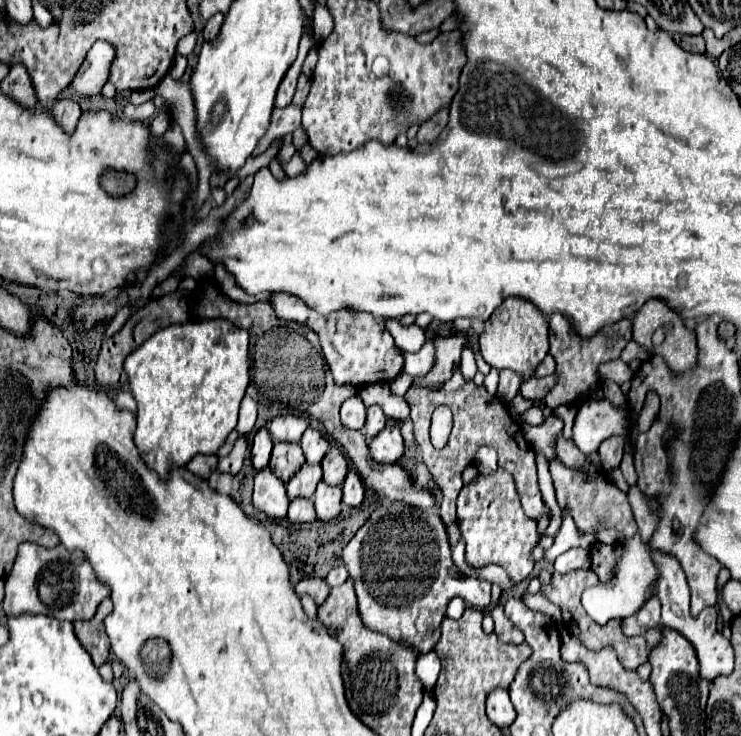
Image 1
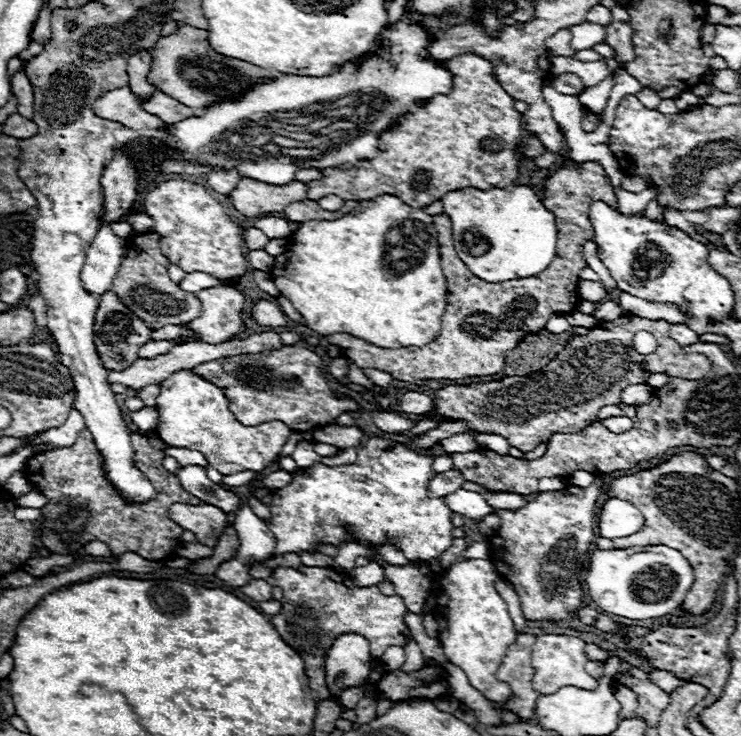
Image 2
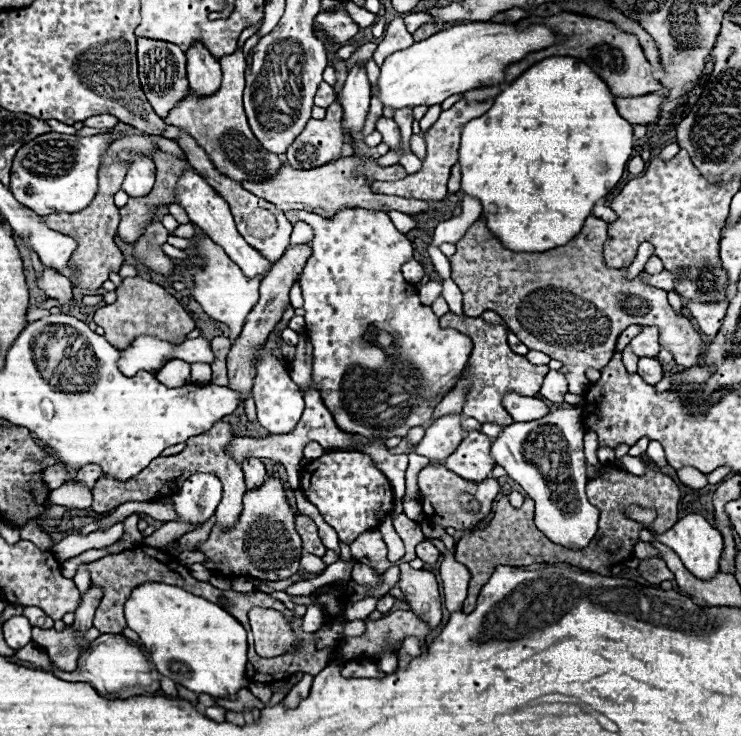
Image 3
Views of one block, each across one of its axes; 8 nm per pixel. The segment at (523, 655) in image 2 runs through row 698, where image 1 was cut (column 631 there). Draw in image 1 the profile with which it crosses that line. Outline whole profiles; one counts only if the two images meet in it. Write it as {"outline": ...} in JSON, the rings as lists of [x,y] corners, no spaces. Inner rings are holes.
{"outline":[[[560,460],[550,462],[550,474],[556,490],[556,500],[562,510],[568,510],[570,516],[576,522],[576,528],[580,532],[600,532],[604,528],[616,528],[624,534],[624,538],[632,538],[638,532],[632,508],[628,504],[628,498],[624,492],[620,492],[612,480],[606,476],[606,472],[596,474],[584,474],[584,470],[568,468]]]}

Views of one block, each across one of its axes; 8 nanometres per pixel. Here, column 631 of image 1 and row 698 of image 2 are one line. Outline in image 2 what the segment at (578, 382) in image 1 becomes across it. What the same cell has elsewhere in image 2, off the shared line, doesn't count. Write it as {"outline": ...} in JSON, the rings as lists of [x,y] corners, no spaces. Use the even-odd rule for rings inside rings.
{"outline":[[[302,566],[302,570],[292,568],[276,568],[272,576],[272,584],[280,586],[284,590],[284,608],[282,612],[270,616],[270,622],[278,630],[278,634],[284,638],[290,648],[294,648],[306,666],[306,676],[310,678],[310,688],[318,692],[318,698],[322,700],[336,700],[340,704],[340,698],[332,696],[332,692],[326,686],[326,654],[332,648],[334,640],[342,634],[360,634],[366,636],[370,644],[370,658],[376,662],[382,658],[386,646],[404,646],[406,636],[410,636],[410,630],[404,622],[404,614],[408,608],[404,606],[402,596],[384,596],[378,586],[344,586],[336,580],[328,578],[326,568],[308,568]]]}

